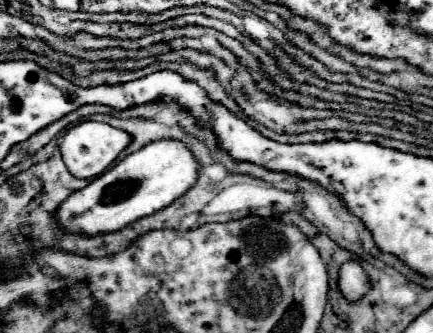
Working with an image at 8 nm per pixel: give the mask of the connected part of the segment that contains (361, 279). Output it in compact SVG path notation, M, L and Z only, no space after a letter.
M348 260L338 272L338 290L348 302L358 302L368 292L368 278L358 260Z

